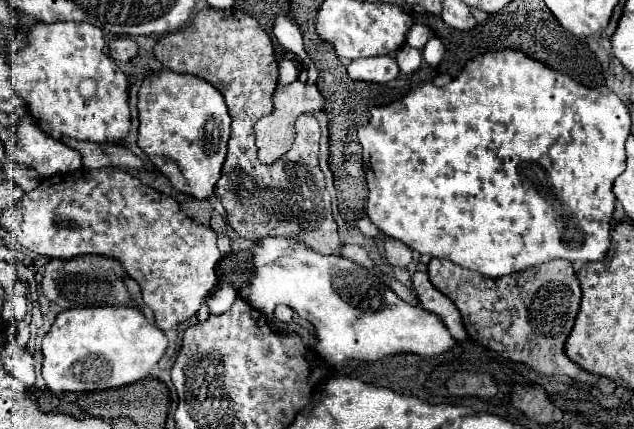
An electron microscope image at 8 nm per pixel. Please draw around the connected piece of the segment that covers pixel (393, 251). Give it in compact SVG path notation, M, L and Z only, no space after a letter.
M385 236L384 248L387 252L387 262L392 266L408 266L411 264L411 248L407 248L407 244L391 238L391 236Z

